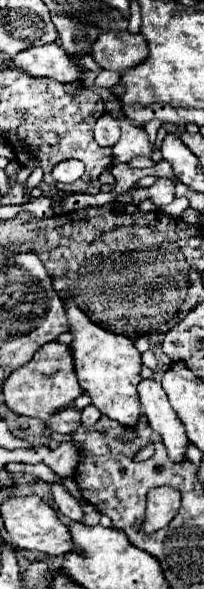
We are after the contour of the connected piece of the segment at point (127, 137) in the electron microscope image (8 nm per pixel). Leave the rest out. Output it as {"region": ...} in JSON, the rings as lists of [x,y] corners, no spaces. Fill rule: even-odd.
{"region":[[[127,118],[119,120],[121,126],[121,138],[113,146],[113,156],[119,162],[129,162],[133,156],[149,156],[151,154],[151,144],[147,138],[147,132],[139,126],[133,126]]]}

